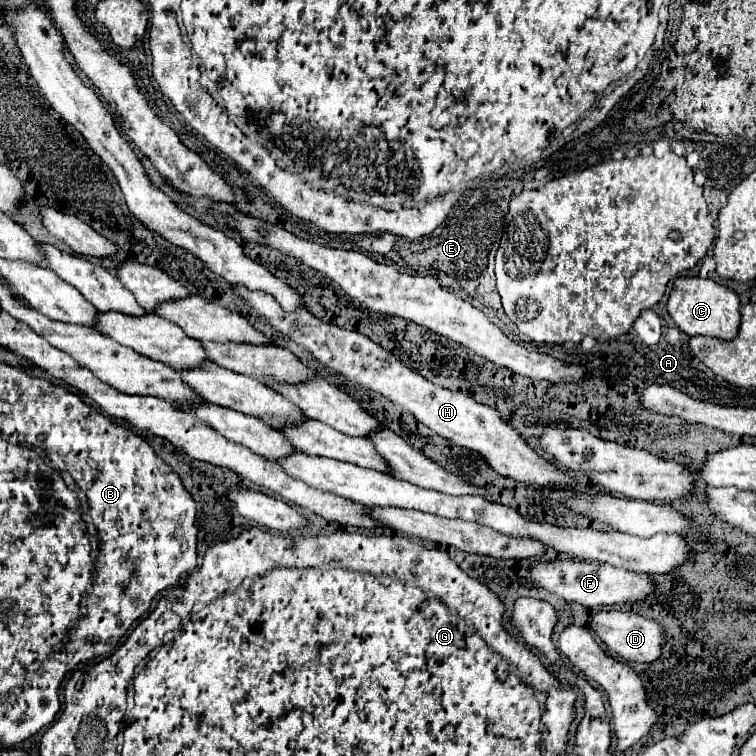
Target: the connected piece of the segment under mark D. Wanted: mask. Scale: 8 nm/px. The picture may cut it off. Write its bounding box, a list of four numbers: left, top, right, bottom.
[594,610,664,662]

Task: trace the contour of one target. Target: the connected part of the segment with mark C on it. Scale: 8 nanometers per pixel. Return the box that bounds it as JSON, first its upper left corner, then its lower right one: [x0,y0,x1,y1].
[668,276,740,340]

